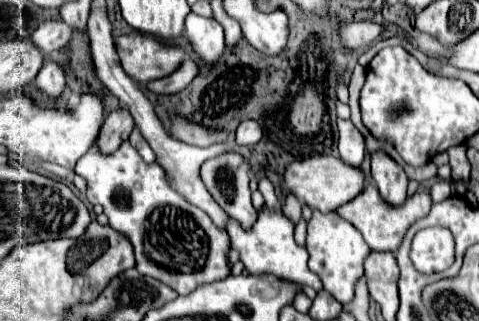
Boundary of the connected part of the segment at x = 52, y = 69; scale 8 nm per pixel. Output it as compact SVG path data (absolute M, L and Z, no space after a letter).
M46 63L36 75L34 85L48 97L48 101L56 101L62 95L64 85L66 85L62 67L58 63Z

